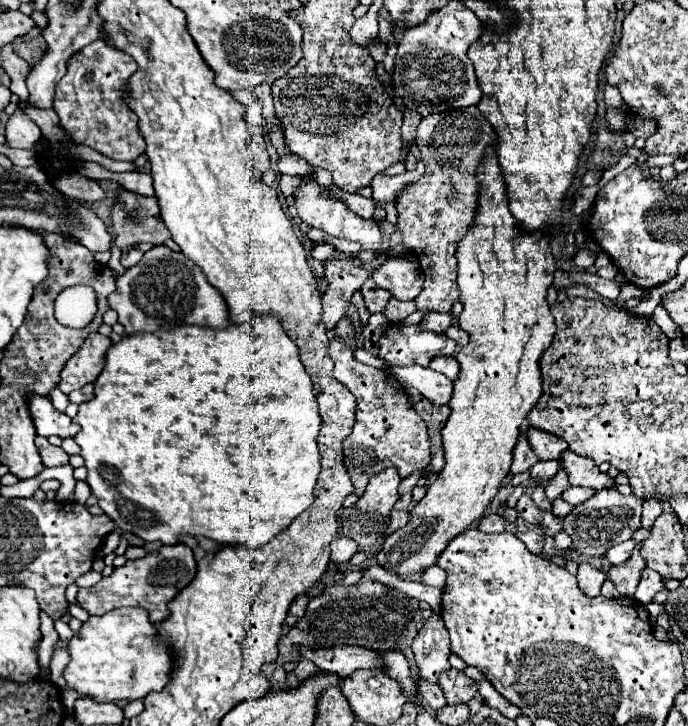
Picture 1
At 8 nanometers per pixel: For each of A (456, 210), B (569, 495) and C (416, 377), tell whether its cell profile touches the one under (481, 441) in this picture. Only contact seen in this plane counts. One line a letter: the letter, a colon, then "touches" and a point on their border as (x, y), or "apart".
A: touches (471, 223)
B: apart
C: touches (452, 392)

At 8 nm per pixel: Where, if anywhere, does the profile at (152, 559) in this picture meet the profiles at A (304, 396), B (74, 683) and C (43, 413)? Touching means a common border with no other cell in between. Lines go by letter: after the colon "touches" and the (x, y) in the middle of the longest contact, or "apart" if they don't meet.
A: touches (172, 544)
B: touches (127, 606)
C: apart

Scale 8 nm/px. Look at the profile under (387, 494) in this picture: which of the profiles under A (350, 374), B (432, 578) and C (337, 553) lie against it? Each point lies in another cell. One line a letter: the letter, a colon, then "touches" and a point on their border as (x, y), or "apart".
A: touches (377, 473)
B: apart
C: touches (353, 540)

